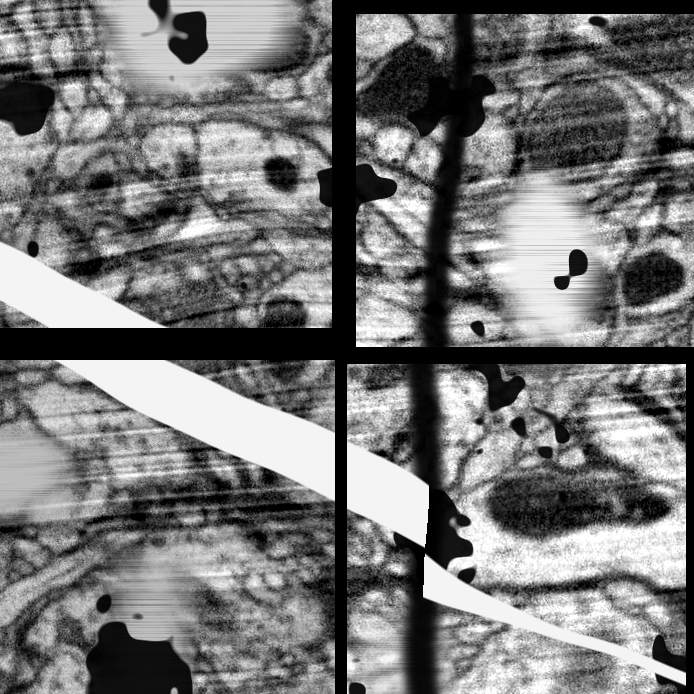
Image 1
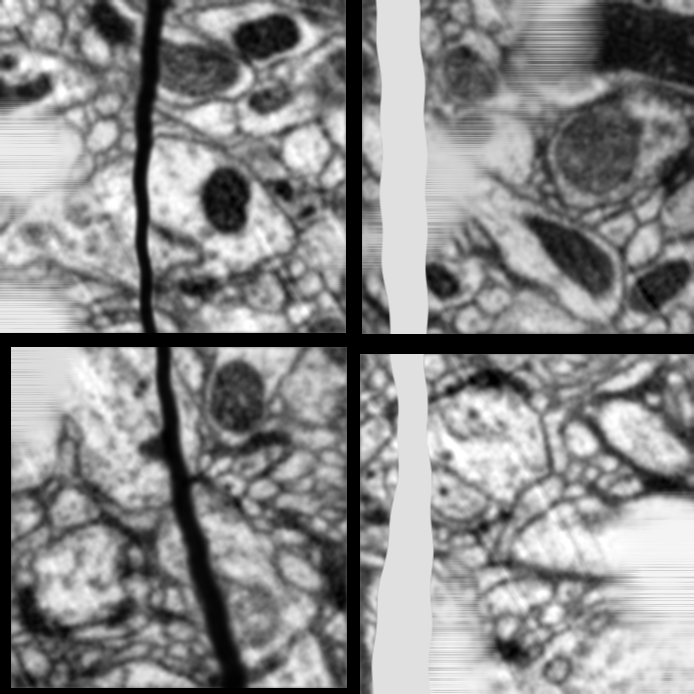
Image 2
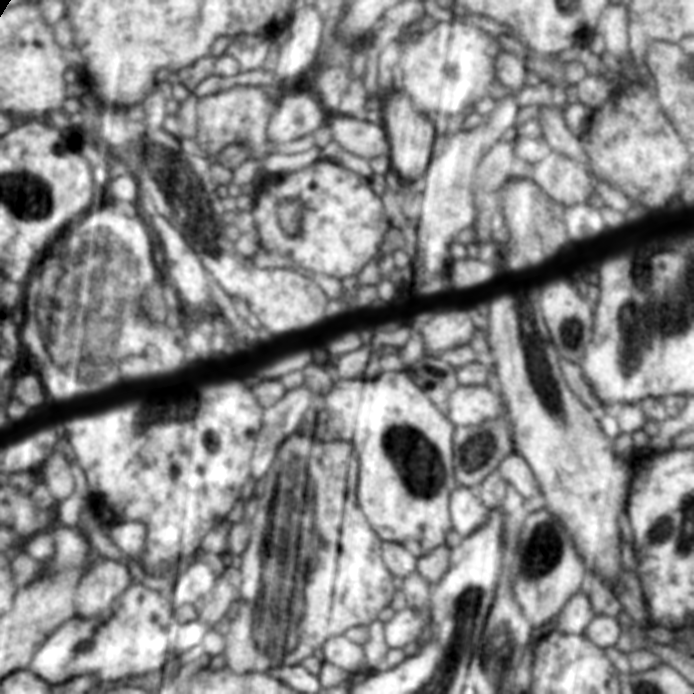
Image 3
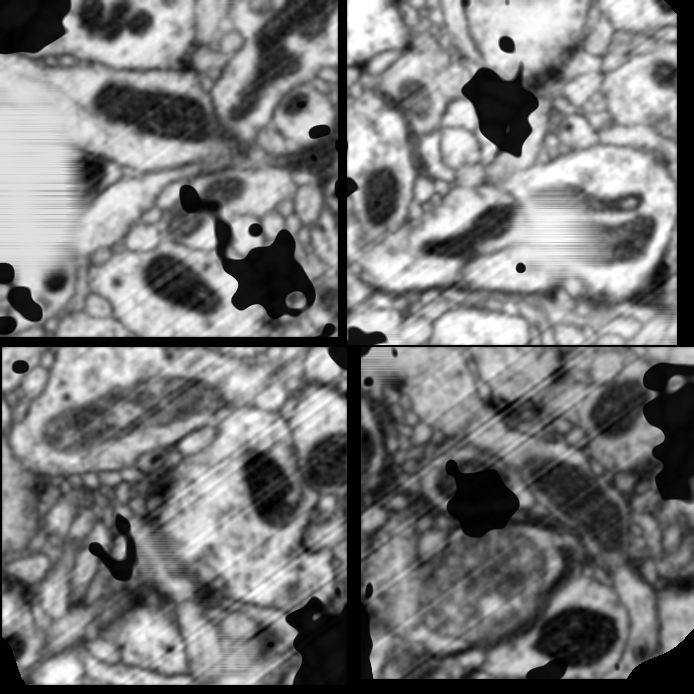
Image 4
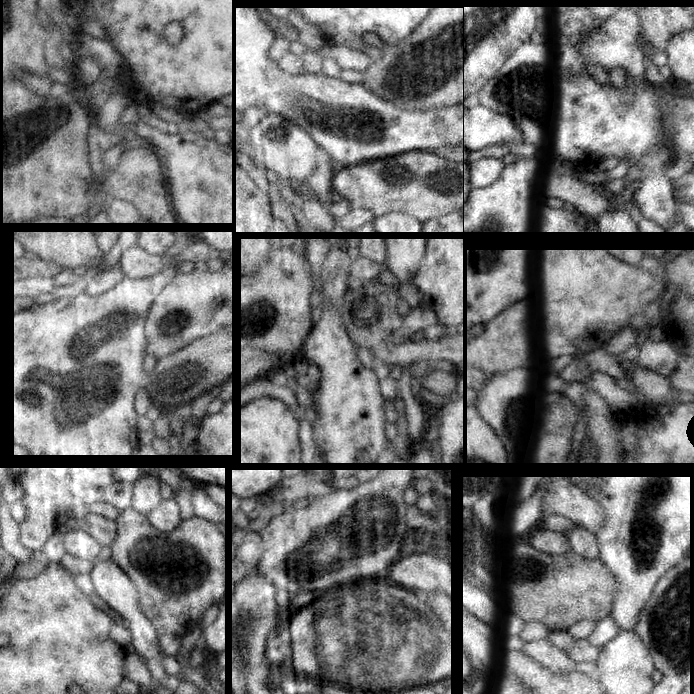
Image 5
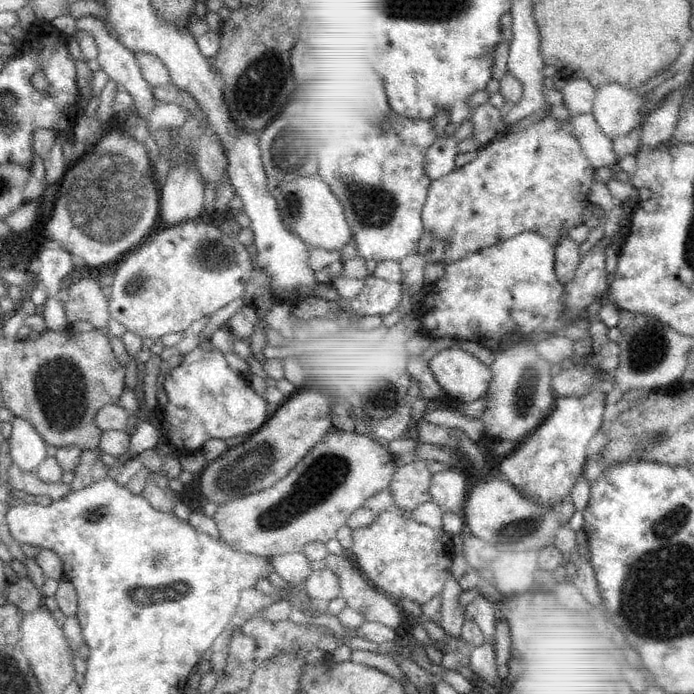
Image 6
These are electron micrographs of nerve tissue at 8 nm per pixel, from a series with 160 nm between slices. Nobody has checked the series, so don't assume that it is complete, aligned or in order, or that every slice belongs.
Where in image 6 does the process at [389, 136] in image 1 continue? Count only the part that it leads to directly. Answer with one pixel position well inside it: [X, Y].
[464, 377]

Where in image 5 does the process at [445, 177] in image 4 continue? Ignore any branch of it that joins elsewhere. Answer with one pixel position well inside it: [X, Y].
[60, 380]

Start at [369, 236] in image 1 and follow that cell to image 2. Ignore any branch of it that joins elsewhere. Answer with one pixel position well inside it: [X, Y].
[325, 245]

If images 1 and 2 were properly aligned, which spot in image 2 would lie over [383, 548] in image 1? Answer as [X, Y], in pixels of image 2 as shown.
[341, 504]

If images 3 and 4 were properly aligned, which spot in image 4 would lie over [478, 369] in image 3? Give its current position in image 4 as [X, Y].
[268, 203]

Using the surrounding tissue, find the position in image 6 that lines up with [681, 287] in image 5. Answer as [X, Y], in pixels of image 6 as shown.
[592, 82]

